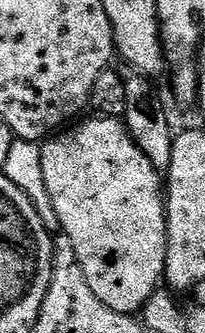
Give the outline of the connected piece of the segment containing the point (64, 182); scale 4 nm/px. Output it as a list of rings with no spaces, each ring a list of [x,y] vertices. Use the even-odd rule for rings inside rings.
[[[93,115],[90,121],[82,120],[82,125],[74,124],[64,131],[48,138],[41,145],[41,162],[43,163],[43,183],[47,187],[47,195],[51,195],[51,203],[55,203],[55,215],[59,215],[61,233],[71,239],[71,247],[77,256],[77,264],[81,266],[87,287],[99,298],[104,305],[111,307],[111,311],[126,315],[136,314],[144,310],[145,304],[158,292],[165,276],[165,248],[167,247],[167,235],[165,234],[165,203],[163,196],[163,183],[159,181],[159,171],[143,155],[143,151],[131,139],[129,130],[116,117],[103,117]]]

